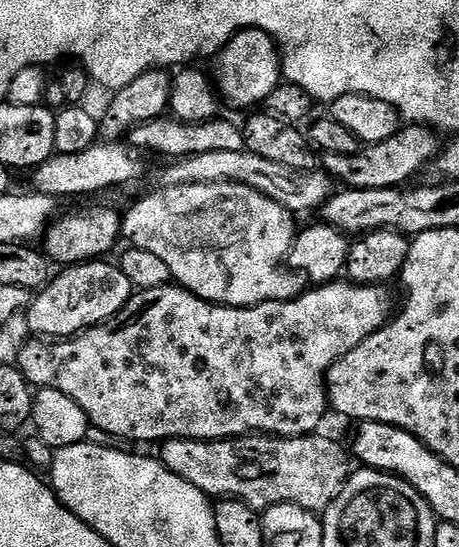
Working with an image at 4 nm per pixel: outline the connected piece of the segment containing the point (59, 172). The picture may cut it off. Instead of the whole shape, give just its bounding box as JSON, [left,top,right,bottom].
[31,142,141,196]

